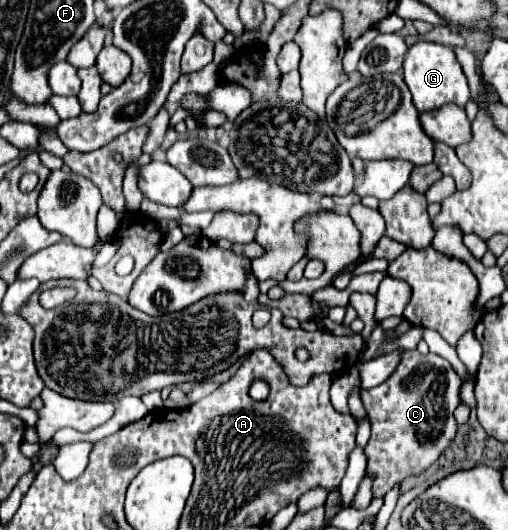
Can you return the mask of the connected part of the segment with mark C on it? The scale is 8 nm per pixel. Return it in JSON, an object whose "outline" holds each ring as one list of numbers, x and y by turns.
{"outline":[[403,354,395,372,379,384,379,388,361,392,363,406,371,420,371,438,365,454,369,460,367,472,375,476,375,498,383,498,397,482,429,468,451,444,457,432,453,412,461,402,459,390,461,378,441,356]]}

